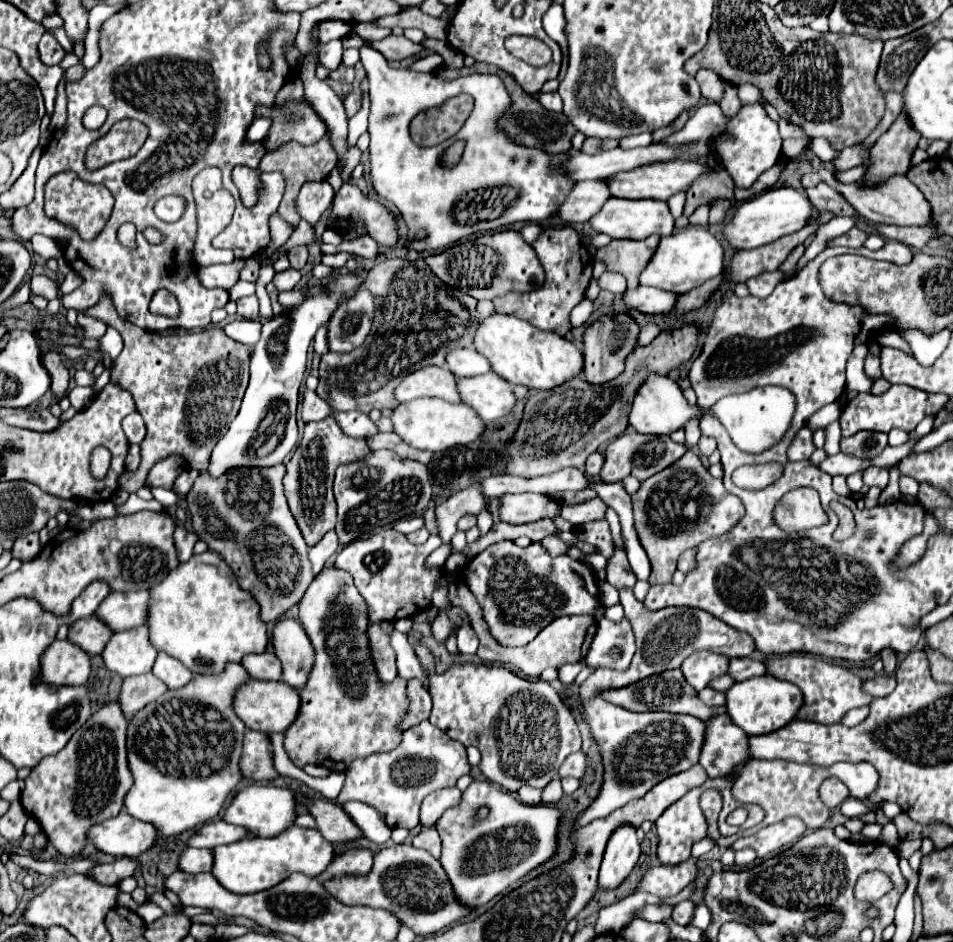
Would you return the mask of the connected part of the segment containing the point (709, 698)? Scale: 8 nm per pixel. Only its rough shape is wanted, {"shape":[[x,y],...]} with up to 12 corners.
{"shape":[[712,687],[700,691],[700,699],[710,707],[726,703],[724,693]]}

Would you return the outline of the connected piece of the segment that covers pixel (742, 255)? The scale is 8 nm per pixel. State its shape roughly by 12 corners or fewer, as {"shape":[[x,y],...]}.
{"shape":[[816,223],[780,237],[768,247],[738,251],[730,263],[732,281],[776,271]]}

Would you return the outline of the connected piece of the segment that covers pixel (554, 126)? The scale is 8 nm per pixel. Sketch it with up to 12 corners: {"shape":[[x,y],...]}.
{"shape":[[496,65],[456,71],[500,73],[514,101],[502,127],[516,143],[562,153],[576,129]]}

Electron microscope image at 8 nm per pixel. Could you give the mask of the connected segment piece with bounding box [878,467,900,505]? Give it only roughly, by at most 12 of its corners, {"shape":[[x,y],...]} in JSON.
{"shape":[[890,468],[888,485],[878,497],[878,505],[900,499],[898,468]]}

